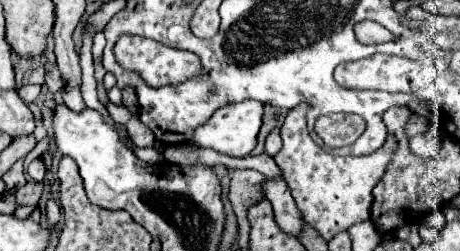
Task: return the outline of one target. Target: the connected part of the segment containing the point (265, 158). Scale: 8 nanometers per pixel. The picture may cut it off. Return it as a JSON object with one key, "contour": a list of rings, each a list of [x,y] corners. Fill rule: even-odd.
{"contour":[[[268,154],[246,156],[246,158],[230,158],[230,156],[226,156],[224,164],[232,166],[232,168],[254,168],[254,170],[262,172],[264,176],[278,176],[278,166]]]}

